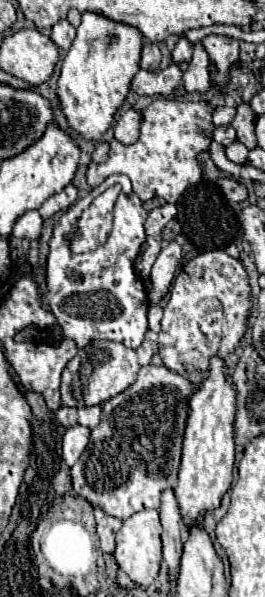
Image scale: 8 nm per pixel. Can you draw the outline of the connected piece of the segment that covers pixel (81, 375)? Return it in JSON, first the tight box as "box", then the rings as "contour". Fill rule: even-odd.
{"box":[61,330,159,408],"contour":[[[151,330],[147,332],[145,342],[137,350],[131,350],[131,348],[123,346],[121,342],[107,342],[107,340],[87,344],[83,350],[77,352],[77,356],[63,370],[63,376],[61,376],[63,406],[73,406],[73,408],[95,406],[95,404],[103,404],[109,398],[121,394],[123,390],[127,390],[127,386],[131,386],[135,382],[139,368],[149,364],[157,350],[159,350],[157,334]]]}

